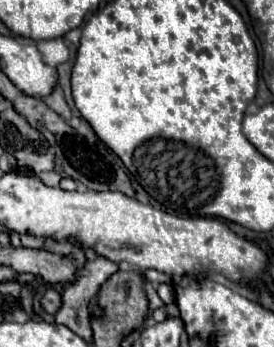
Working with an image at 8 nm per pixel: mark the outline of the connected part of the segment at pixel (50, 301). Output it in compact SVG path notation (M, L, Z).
M49 289L49 291L41 297L41 307L43 307L45 313L55 315L55 311L59 309L59 305L61 305L61 297L59 297L59 293L57 293L55 289Z

